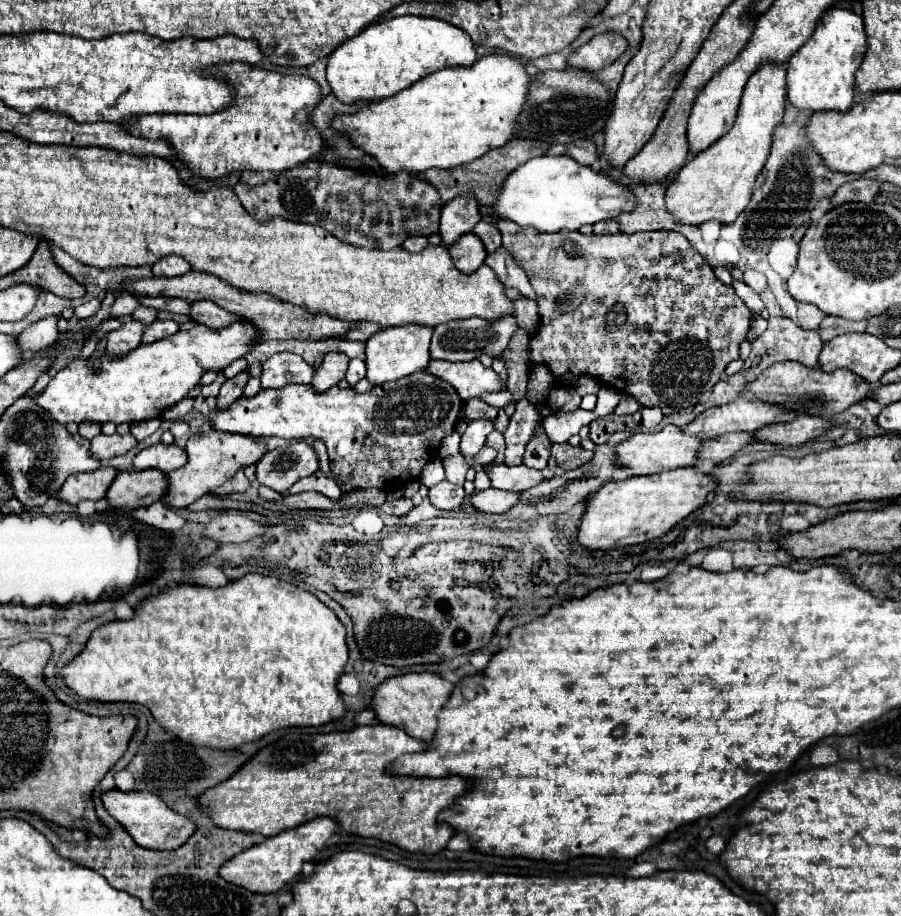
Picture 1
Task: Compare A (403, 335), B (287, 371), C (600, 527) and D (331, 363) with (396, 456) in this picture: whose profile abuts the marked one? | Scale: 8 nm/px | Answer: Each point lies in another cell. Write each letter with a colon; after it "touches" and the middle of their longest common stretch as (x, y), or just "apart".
A: touches (400, 378)
B: touches (286, 384)
C: apart
D: touches (324, 390)

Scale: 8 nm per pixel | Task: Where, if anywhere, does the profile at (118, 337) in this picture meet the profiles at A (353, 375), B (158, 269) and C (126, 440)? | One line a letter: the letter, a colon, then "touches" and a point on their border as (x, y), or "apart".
A: apart
B: apart
C: apart

